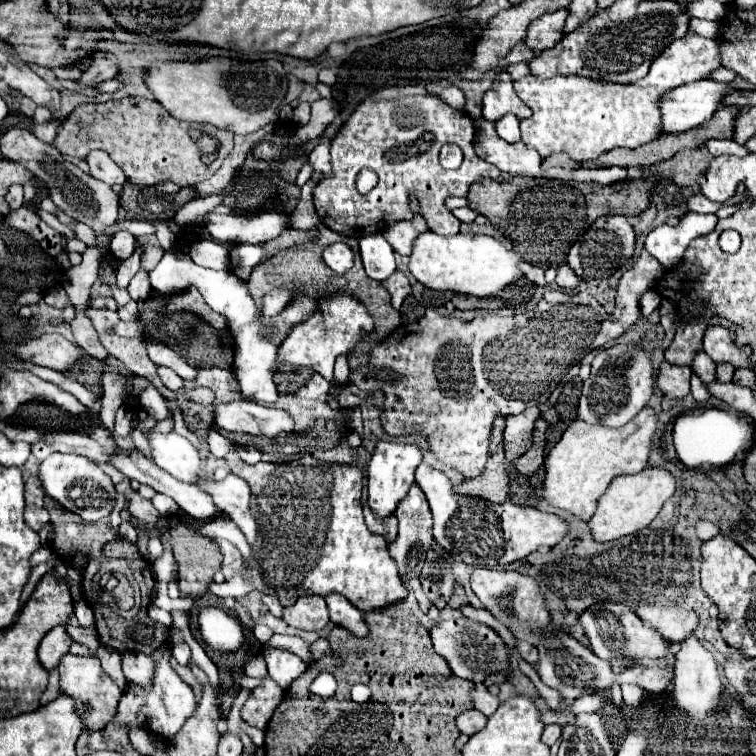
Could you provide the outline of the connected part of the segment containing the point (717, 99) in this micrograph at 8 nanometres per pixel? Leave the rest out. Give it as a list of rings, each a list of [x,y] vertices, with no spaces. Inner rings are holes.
[[[701,80],[677,86],[661,98],[661,132],[679,134],[701,126],[723,104],[721,98],[729,90],[727,84]]]

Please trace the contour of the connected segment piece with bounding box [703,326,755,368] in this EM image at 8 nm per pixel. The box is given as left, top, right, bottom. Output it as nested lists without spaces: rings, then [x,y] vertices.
[[[709,326],[703,340],[705,352],[713,358],[713,362],[729,362],[735,368],[755,368],[749,360],[749,348],[737,348],[731,340],[731,330],[723,326]]]

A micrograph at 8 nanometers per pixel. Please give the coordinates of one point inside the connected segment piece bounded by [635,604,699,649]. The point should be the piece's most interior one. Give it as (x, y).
(674, 623)

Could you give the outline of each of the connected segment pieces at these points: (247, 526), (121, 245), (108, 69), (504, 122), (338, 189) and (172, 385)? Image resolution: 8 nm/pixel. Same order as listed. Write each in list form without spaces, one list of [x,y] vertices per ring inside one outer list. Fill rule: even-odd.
[[[227,476],[223,482],[211,482],[211,480],[197,478],[197,482],[193,484],[209,492],[209,496],[213,496],[213,504],[217,504],[219,510],[225,512],[243,530],[249,544],[255,542],[257,522],[253,522],[251,512],[249,512],[251,490],[245,480],[241,480],[239,476]]]
[[[119,232],[119,234],[115,234],[115,236],[111,238],[109,246],[111,246],[111,252],[113,252],[115,258],[125,260],[125,258],[129,258],[131,252],[133,252],[133,236],[131,236],[129,232]]]
[[[95,58],[93,66],[81,74],[81,78],[77,80],[77,84],[81,88],[89,88],[89,86],[95,86],[95,84],[105,82],[109,78],[115,78],[115,74],[117,74],[117,68],[115,68],[115,64],[111,60]]]
[[[505,114],[503,118],[499,118],[495,122],[495,128],[497,128],[497,134],[505,140],[505,142],[517,142],[521,136],[519,136],[519,120],[517,116],[513,114]]]
[[[403,96],[395,100],[375,100],[375,98],[365,98],[357,110],[351,114],[351,120],[341,126],[337,136],[331,142],[331,164],[335,170],[333,178],[323,178],[313,192],[315,208],[323,224],[339,234],[345,236],[355,236],[361,238],[365,234],[379,234],[387,226],[399,220],[411,220],[413,212],[409,208],[407,196],[415,194],[421,204],[421,216],[429,224],[429,230],[439,234],[439,236],[451,236],[459,232],[461,222],[445,208],[445,198],[447,196],[467,196],[467,190],[473,182],[481,178],[493,178],[497,180],[501,176],[501,170],[493,164],[487,164],[475,156],[473,150],[473,138],[475,138],[475,126],[469,116],[465,116],[461,110],[455,110],[441,102],[439,98],[433,96]],[[443,144],[457,144],[465,158],[459,170],[445,170],[439,164],[439,150]],[[361,168],[371,168],[379,174],[379,184],[375,190],[371,190],[367,196],[361,196],[355,192],[355,176],[359,174]]]
[[[157,366],[157,370],[159,370],[159,378],[161,378],[161,382],[163,382],[165,388],[169,388],[173,392],[177,392],[177,390],[183,388],[183,380],[173,370],[163,368],[163,366]]]

